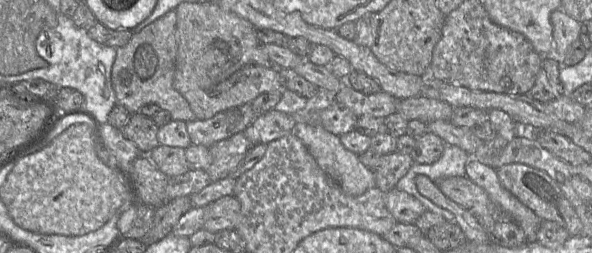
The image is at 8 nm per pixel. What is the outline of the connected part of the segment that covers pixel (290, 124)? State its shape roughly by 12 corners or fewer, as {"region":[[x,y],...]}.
{"region":[[276,109],[257,115],[243,133],[253,145],[293,133],[293,115]]}

